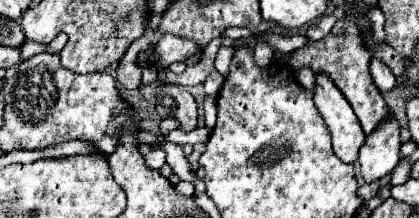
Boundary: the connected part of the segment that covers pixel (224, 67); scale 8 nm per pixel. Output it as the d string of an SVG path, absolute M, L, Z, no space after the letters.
M221 46L217 52L214 65L216 70L224 77L229 73L229 66L233 57L233 52L235 52L233 47L225 46Z

